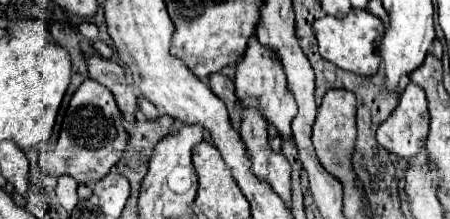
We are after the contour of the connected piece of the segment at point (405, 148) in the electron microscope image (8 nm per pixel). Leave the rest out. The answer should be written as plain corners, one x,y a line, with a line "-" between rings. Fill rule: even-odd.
409,82
407,88
401,92
399,96
399,104
397,108
393,110
393,114
377,128
377,142
391,154
397,154
405,160
411,160
415,158
421,148
425,146
425,138
429,134
429,110
427,110
427,98
425,98
425,92

